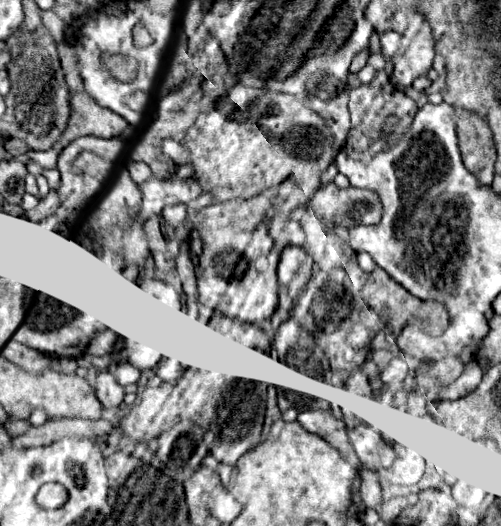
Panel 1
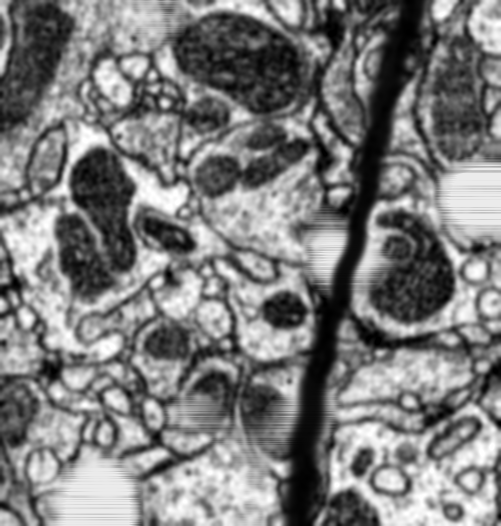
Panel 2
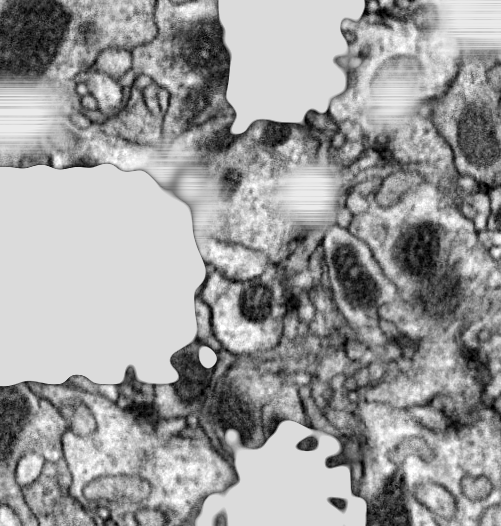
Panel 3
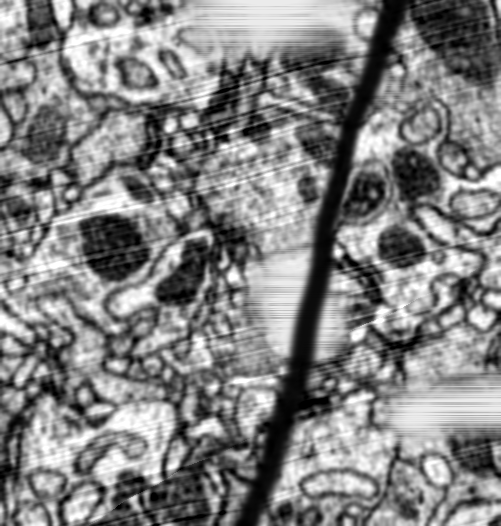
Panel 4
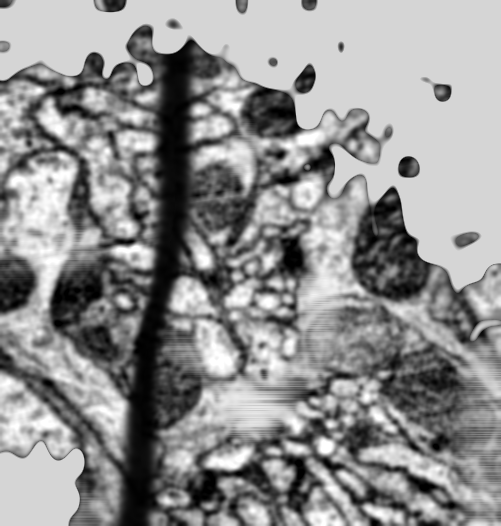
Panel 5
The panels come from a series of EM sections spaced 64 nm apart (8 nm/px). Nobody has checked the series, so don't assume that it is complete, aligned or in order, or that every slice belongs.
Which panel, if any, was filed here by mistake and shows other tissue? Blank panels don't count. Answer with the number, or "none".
5

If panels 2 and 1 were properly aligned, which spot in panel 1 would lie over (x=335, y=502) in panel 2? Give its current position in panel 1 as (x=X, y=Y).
(x=103, y=516)

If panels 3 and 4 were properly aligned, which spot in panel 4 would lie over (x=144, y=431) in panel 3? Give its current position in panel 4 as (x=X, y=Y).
(x=311, y=428)

